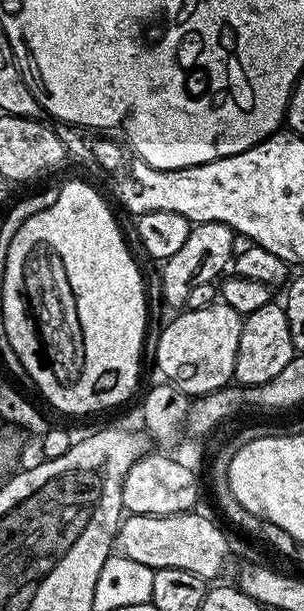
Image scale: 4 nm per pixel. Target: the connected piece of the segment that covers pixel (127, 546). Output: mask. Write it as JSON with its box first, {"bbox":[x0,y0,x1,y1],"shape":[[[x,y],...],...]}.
{"bbox":[114,511,229,580],"shape":[[[200,511],[180,512],[175,515],[129,514],[118,525],[114,549],[121,556],[148,568],[191,570],[206,580],[220,574],[229,556],[229,540],[221,533],[219,525]]]}

